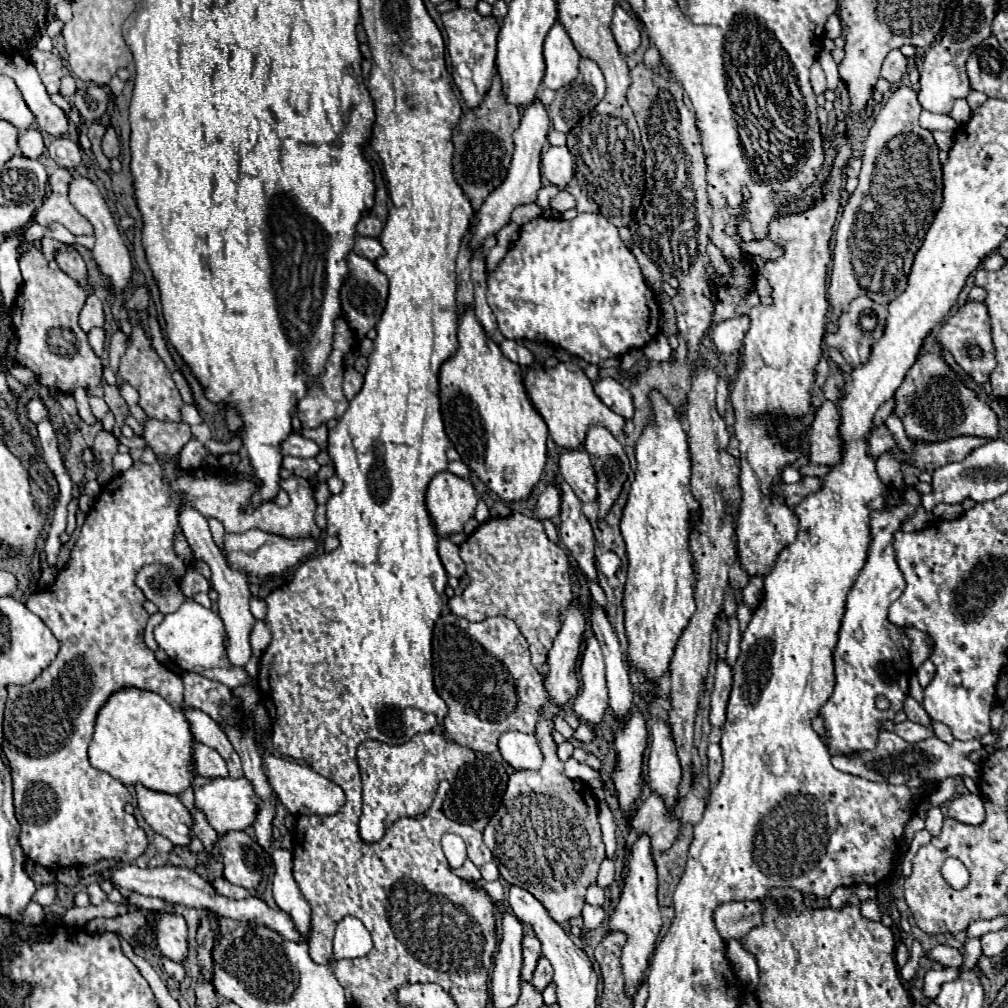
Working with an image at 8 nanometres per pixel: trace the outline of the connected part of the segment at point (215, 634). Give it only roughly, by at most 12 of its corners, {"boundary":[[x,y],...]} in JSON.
{"boundary":[[186,600],[154,628],[186,672],[228,688],[248,682],[222,646],[214,610]]}

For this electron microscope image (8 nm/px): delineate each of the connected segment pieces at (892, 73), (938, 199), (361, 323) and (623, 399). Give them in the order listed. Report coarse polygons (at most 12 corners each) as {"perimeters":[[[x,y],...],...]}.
{"perimeters":[[[900,50],[888,52],[882,76],[900,82],[906,72],[906,56]],[[912,86],[882,104],[828,302],[888,306],[942,204]],[[346,256],[342,314],[366,336],[384,312],[388,278],[364,256]],[[614,378],[594,384],[602,402],[624,420],[634,416],[632,396]]]}

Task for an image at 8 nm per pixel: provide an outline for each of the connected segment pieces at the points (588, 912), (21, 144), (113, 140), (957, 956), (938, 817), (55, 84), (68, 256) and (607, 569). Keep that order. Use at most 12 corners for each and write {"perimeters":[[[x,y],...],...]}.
{"perimeters":[[[584,904],[584,928],[594,930],[604,920],[602,906]],[[36,128],[18,136],[22,156],[40,158],[44,140]],[[108,126],[102,138],[102,150],[106,158],[116,158],[118,136],[112,126]],[[934,946],[928,958],[950,968],[962,968],[964,956],[950,946]],[[930,808],[926,818],[926,830],[932,836],[940,834],[942,812]],[[32,48],[34,62],[46,90],[56,94],[64,68],[60,54]],[[74,246],[56,252],[56,264],[84,290],[86,266]],[[614,552],[598,556],[602,574],[614,576],[620,568],[620,558]]]}

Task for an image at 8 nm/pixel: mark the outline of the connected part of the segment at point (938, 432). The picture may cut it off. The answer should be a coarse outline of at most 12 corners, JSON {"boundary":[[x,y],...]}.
{"boundary":[[936,354],[894,398],[912,440],[998,438],[998,416]]}

